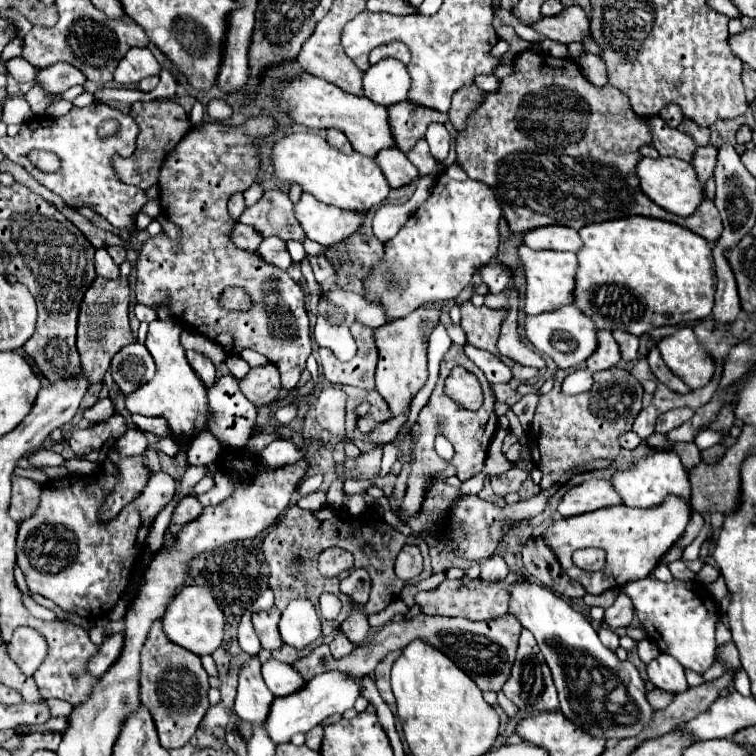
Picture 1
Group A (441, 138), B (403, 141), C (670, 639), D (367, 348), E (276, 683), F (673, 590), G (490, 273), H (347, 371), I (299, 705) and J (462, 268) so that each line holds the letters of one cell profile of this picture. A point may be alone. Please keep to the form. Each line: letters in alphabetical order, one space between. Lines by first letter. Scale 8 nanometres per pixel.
A
B
C F
D H
E
G
I
J

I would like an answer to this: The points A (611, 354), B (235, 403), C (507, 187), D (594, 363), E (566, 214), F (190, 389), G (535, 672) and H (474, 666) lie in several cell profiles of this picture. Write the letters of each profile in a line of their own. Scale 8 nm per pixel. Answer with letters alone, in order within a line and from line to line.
A D
B
C E
F
G
H

